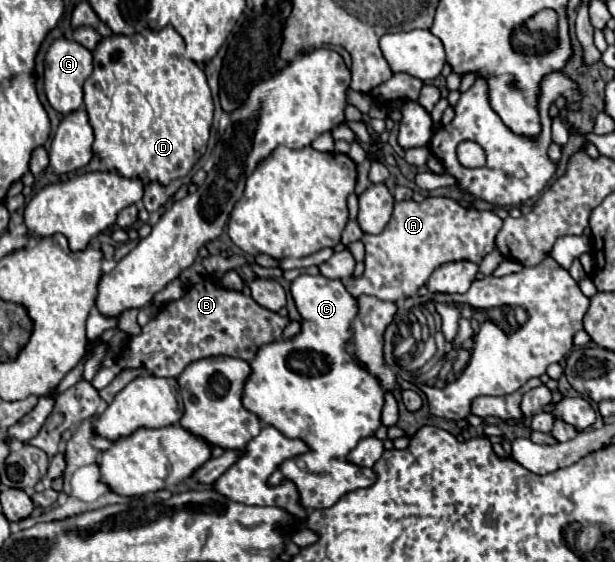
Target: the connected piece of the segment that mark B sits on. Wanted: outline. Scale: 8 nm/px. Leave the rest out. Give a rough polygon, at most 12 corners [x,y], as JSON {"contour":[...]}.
{"contour":[[214,280],[188,286],[114,366],[178,378],[210,356],[252,362],[288,316]]}

